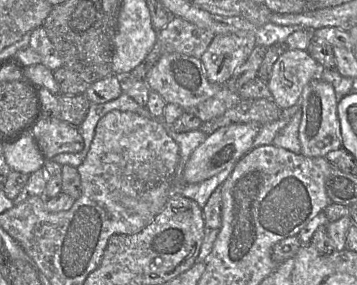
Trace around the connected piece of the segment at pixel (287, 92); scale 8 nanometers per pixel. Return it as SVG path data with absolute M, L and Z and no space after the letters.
M288 49L273 64L268 78L267 85L271 98L282 110L294 106L299 101L304 87L313 79L320 78L323 69L307 50Z

